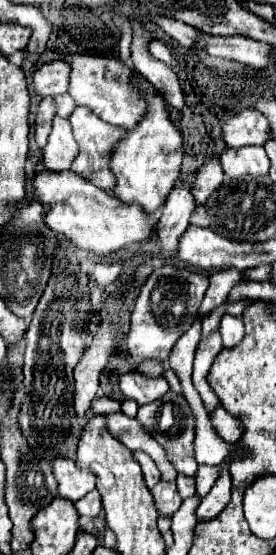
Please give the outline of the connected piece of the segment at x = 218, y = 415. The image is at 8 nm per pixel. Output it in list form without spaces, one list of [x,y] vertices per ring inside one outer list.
[[[218,407],[212,415],[210,415],[210,421],[214,425],[214,429],[218,431],[218,435],[228,441],[228,443],[234,443],[242,437],[244,433],[244,425],[240,423],[240,419],[236,419],[234,415],[230,415],[228,411],[224,411],[224,407]]]

